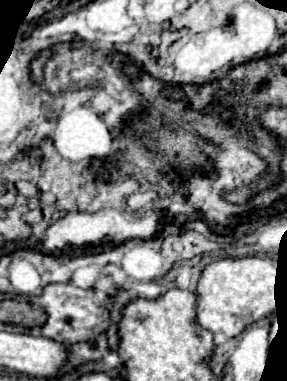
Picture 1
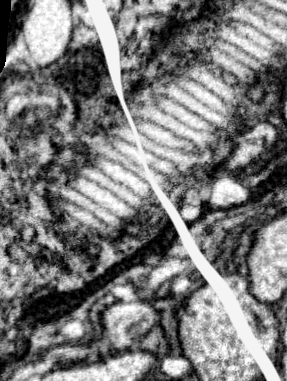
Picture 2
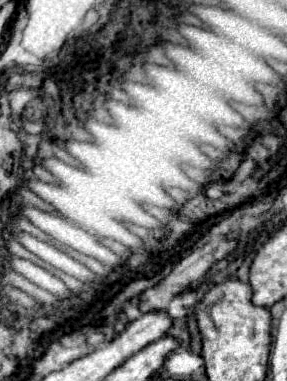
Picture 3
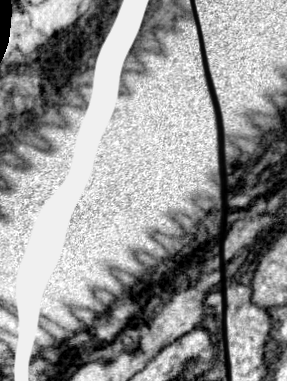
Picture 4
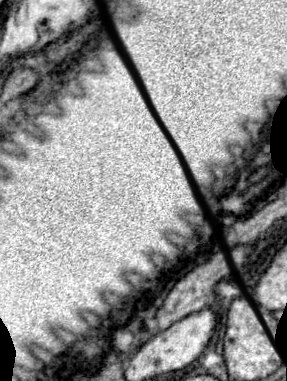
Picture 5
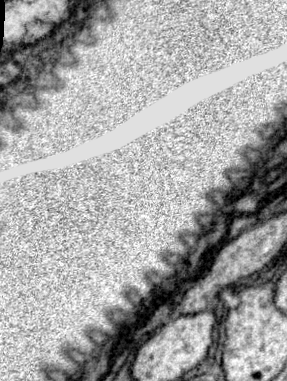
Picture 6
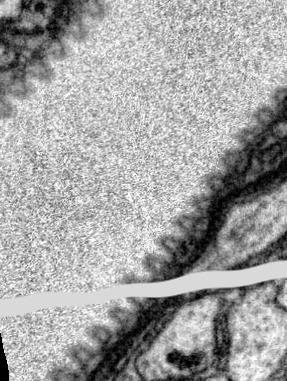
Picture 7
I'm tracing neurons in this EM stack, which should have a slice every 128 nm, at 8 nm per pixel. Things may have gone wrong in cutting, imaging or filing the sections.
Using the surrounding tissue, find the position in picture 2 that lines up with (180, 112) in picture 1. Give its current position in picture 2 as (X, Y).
(155, 102)

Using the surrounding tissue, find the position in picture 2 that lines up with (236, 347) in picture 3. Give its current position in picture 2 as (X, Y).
(231, 349)

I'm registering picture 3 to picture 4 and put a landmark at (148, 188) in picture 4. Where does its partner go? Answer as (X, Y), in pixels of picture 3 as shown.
(133, 188)

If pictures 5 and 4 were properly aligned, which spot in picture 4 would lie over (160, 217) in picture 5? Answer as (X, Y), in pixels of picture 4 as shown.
(160, 223)

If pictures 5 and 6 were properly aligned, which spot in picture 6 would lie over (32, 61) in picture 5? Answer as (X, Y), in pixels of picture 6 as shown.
(24, 62)

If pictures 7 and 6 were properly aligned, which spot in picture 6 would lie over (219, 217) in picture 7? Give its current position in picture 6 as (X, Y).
(223, 233)

